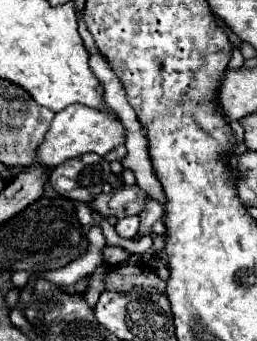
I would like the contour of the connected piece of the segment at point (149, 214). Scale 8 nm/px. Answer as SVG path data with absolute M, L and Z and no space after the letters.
M149 197L149 199L147 199L147 205L145 205L145 209L143 209L143 213L139 215L139 217L141 217L141 227L139 227L137 237L141 239L141 237L145 237L145 235L151 235L153 223L159 221L159 219L163 219L163 215L165 215L163 207L161 207L155 199Z

